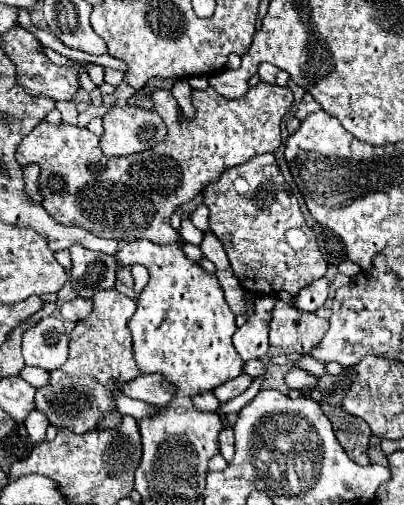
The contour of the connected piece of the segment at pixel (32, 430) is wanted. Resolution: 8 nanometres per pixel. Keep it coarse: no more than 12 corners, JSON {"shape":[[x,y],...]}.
{"shape":[[33,410],[25,428],[37,444],[45,440],[49,422],[39,410]]}

